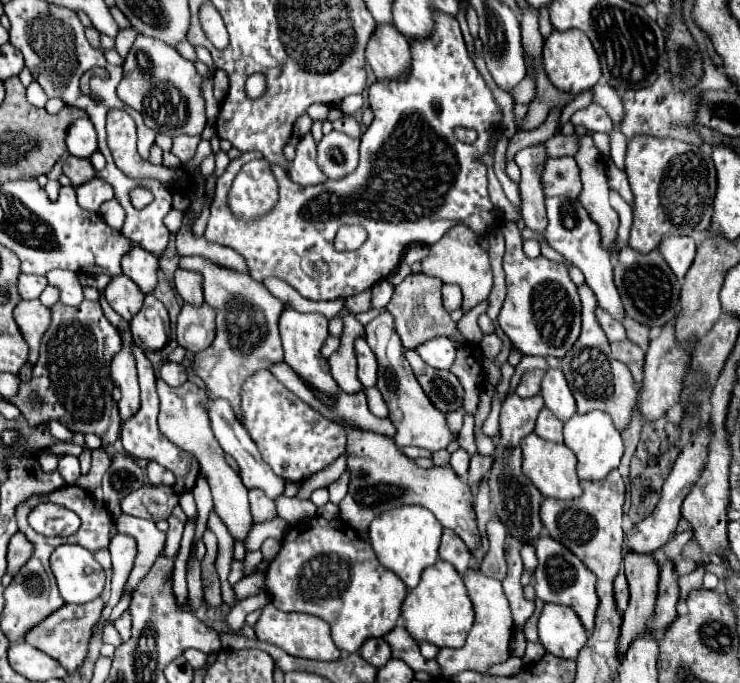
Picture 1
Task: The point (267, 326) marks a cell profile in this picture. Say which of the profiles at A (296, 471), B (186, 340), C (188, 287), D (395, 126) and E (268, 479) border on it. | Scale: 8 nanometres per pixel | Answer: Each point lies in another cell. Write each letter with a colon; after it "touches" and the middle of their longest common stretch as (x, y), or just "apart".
A: touches (241, 389)
B: touches (214, 326)
C: touches (200, 277)
D: touches (254, 278)
E: touches (229, 404)

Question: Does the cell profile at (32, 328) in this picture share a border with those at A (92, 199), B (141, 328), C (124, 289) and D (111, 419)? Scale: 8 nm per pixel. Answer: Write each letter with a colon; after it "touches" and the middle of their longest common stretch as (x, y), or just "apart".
A: apart
B: apart
C: apart
D: touches (43, 336)

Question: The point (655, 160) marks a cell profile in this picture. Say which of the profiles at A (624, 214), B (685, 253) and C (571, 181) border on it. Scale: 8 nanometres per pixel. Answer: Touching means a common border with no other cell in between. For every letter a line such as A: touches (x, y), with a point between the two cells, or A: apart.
A: touches (631, 225)
B: touches (672, 234)
C: apart

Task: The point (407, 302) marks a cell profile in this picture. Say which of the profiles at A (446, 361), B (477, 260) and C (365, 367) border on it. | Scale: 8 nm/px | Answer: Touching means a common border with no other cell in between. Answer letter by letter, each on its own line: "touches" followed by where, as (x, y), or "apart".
A: touches (438, 336)
B: touches (433, 276)
C: apart

